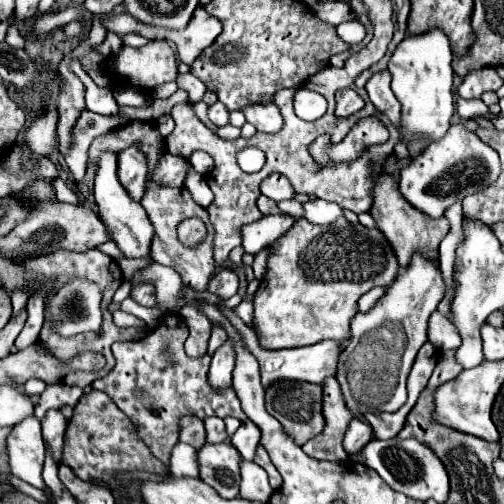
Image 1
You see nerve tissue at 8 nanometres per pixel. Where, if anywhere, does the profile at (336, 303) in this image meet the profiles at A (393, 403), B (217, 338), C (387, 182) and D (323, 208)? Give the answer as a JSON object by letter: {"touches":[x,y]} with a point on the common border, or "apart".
{"A":{"touches":[349,327]},"B":"apart","C":{"touches":[390,247]},"D":{"touches":[321,224]}}

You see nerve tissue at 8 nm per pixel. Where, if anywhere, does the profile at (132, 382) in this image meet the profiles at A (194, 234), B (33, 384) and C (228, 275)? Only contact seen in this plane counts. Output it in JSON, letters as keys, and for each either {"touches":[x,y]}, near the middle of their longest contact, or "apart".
{"A":"apart","B":"apart","C":"apart"}

